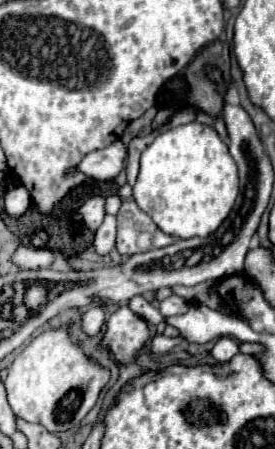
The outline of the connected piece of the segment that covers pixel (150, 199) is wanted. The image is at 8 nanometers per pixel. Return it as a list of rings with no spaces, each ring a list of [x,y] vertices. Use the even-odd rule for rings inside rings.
[[[185,123],[163,131],[141,153],[137,183],[133,185],[135,203],[173,237],[207,237],[231,213],[239,193],[237,165],[217,131],[203,123]]]

